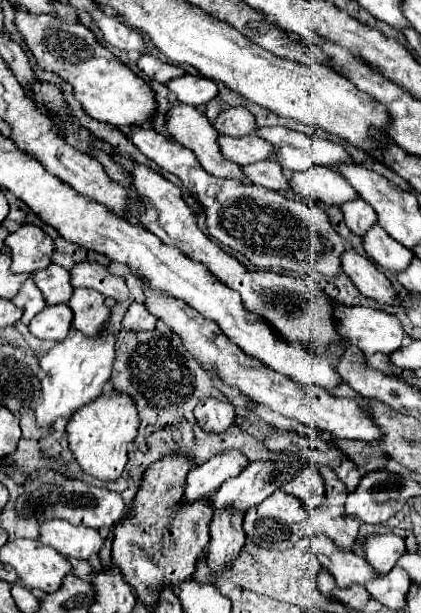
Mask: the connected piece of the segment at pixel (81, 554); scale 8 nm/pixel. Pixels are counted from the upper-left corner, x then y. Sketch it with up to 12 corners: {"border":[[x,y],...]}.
{"border":[[69,521],[41,523],[43,545],[89,559],[105,543],[99,529]]}

